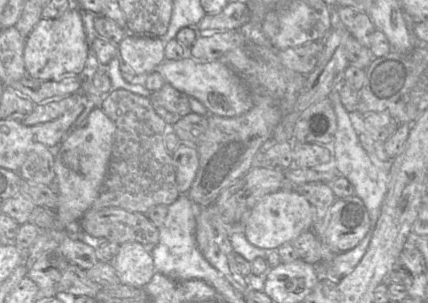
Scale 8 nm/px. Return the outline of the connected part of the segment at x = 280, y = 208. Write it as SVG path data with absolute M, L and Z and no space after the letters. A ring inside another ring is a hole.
M294 187L282 188L264 196L249 211L244 225L246 239L254 246L264 249L278 249L291 244L303 232L312 230L314 207Z

